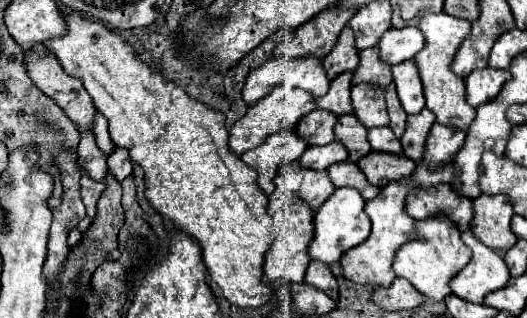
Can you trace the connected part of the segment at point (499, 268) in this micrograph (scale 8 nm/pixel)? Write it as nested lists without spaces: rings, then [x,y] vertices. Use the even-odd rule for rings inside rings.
[[[463,232],[461,240],[471,248],[469,264],[451,280],[451,290],[461,300],[483,302],[489,292],[495,292],[511,278],[499,252],[487,248],[471,232]]]

